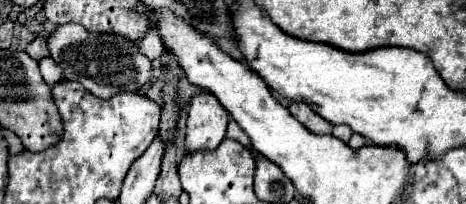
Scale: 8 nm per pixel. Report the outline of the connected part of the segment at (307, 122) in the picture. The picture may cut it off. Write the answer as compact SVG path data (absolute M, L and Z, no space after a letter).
M292 101L290 103L290 113L306 127L306 129L310 129L312 133L320 133L320 135L324 135L324 133L330 133L332 131L332 123L328 123L328 121L324 121L318 113L314 113L306 103L296 103L296 101Z

